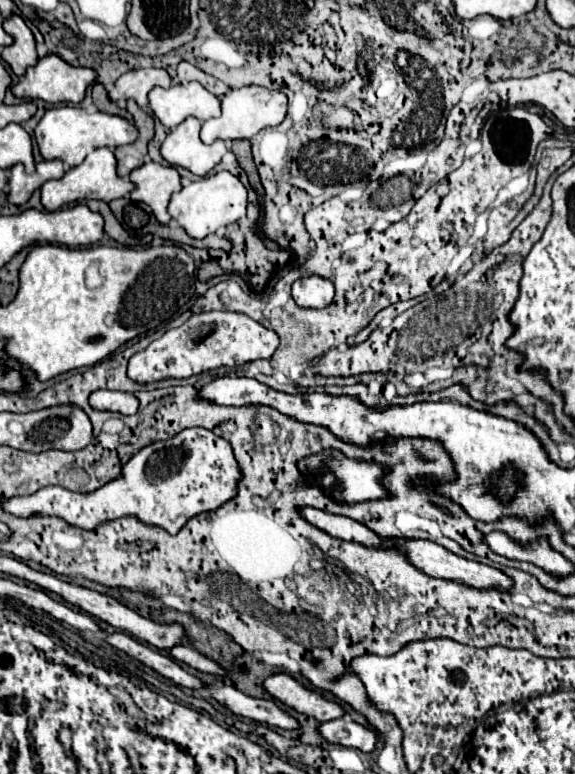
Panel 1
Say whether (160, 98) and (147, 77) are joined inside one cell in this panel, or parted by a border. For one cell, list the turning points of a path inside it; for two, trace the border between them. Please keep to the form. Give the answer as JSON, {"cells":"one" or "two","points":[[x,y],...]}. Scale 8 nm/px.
{"cells":"two","points":[[150,107],[150,103],[148,100],[148,94],[150,93],[150,90],[153,90],[155,87],[162,87],[165,89],[169,88],[173,81]]}

